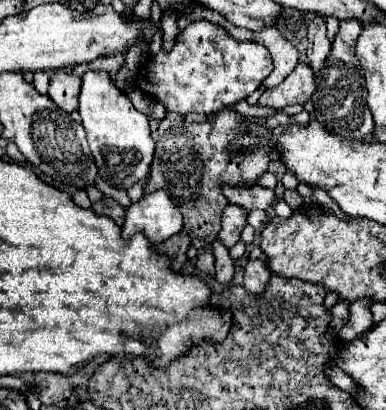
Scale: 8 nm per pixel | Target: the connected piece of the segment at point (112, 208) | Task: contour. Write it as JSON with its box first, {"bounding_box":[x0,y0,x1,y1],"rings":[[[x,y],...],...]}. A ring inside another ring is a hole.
{"bounding_box":[92,196,124,226],"rings":[[[108,196],[100,198],[98,202],[92,204],[92,210],[96,214],[104,214],[104,216],[114,218],[114,222],[118,222],[118,226],[124,224],[124,208],[114,198],[108,198]]]}

